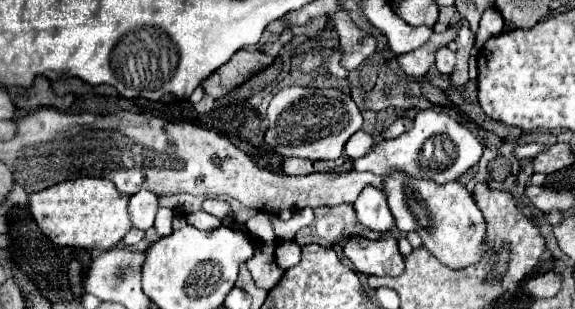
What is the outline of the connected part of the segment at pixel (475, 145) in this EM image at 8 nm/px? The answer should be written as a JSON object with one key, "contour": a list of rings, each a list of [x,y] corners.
{"contour":[[[429,108],[429,110],[421,110],[415,116],[413,126],[405,134],[391,138],[391,140],[377,142],[363,158],[357,158],[353,162],[353,168],[361,172],[369,170],[381,176],[389,176],[393,172],[403,170],[405,174],[415,176],[415,178],[425,178],[437,184],[447,184],[451,180],[457,180],[469,168],[473,168],[479,162],[481,154],[483,154],[481,142],[465,126],[461,126],[451,116]]]}

